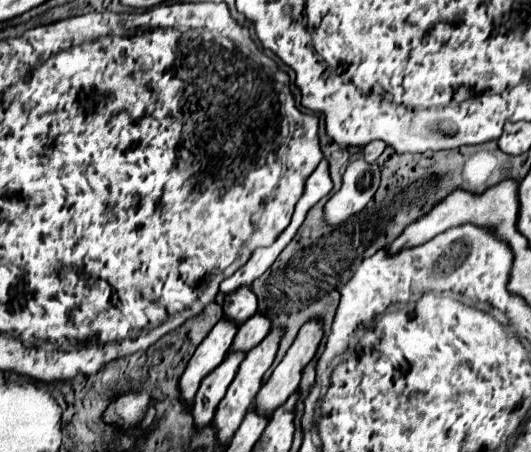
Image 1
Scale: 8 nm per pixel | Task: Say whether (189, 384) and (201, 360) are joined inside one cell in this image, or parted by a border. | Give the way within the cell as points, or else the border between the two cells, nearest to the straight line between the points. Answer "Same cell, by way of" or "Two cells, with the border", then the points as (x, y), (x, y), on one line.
Same cell, by way of (195, 372)

